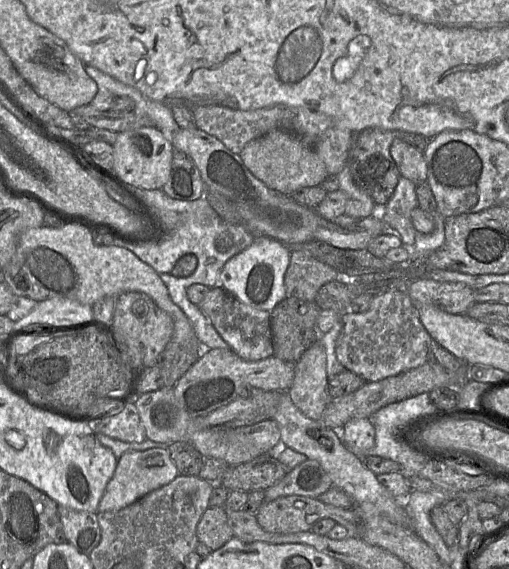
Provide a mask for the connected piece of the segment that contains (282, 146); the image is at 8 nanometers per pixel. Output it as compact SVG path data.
M272 130L245 145L240 158L250 172L267 187L284 195L318 186L328 175L323 161L309 145L294 134Z

